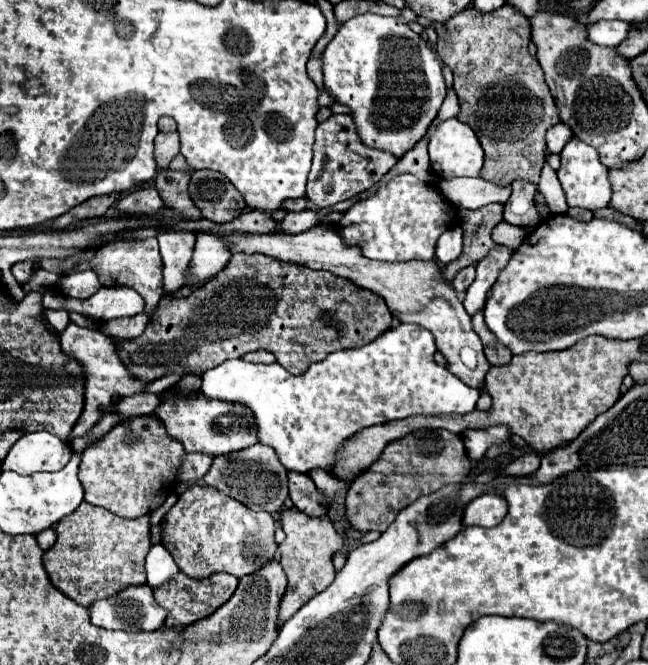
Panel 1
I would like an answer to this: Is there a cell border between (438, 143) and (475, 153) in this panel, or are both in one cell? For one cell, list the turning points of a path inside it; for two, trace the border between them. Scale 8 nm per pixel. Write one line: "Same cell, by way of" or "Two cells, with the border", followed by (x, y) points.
Same cell, by way of (456, 147)

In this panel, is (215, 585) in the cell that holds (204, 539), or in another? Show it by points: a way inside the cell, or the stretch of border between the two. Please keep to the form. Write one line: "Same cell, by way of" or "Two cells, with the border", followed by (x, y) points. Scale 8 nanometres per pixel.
Two cells, with the border (181, 571), (186, 576), (196, 580), (208, 579), (210, 576), (219, 573), (228, 573), (239, 578)

